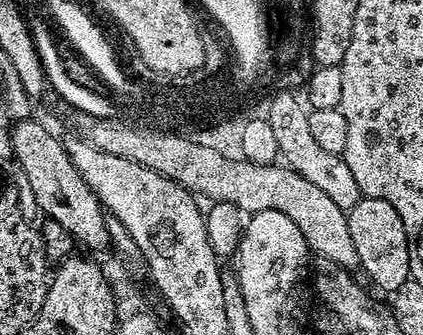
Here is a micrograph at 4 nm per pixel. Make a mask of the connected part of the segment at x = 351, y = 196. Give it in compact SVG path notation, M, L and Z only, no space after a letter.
M283 91L270 96L271 104L267 112L267 123L273 128L273 134L279 150L278 158L291 170L297 172L309 185L317 185L330 197L335 204L345 212L353 209L359 200L364 198L363 190L357 185L349 165L343 160L342 155L327 152L319 142L311 136L309 130L308 108L302 98L294 99L289 92Z

